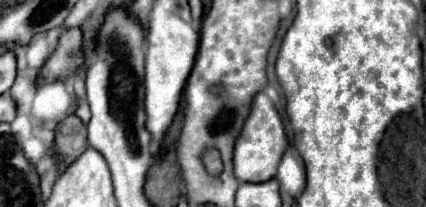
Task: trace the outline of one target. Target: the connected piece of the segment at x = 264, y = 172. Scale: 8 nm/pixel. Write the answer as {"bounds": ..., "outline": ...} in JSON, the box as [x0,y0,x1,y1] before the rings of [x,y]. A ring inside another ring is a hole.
{"bounds":[235,91,289,183],"outline":[[[265,91],[257,93],[255,101],[253,101],[253,109],[249,119],[243,125],[243,131],[235,143],[235,175],[239,181],[249,181],[249,183],[263,183],[269,181],[277,175],[281,157],[285,155],[285,149],[289,147],[287,137],[285,137],[285,129],[281,123],[281,117],[273,105],[273,101],[267,97]]]}

